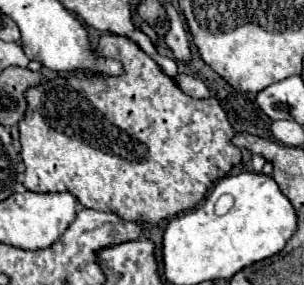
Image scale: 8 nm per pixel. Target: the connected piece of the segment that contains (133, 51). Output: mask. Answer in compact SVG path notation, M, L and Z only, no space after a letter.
M102 33L96 45L96 55L104 57L104 59L116 59L122 63L122 75L116 77L108 77L108 75L98 75L98 73L74 73L70 77L58 77L54 81L44 81L36 87L30 87L24 97L28 103L28 109L24 113L24 117L18 121L18 129L20 129L20 155L24 161L24 187L28 191L34 193L54 193L54 191L68 191L72 193L84 207L88 209L98 209L98 211L108 211L108 213L116 213L122 219L130 219L130 221L148 221L148 223L158 223L166 217L178 215L180 211L188 211L194 209L206 195L208 187L212 183L216 183L218 179L222 179L232 165L236 165L240 161L240 149L234 147L230 143L234 129L224 113L224 109L220 107L220 103L210 97L210 99L192 99L188 97L174 79L162 75L160 67L130 39L120 37L120 35L112 35L112 33Z

